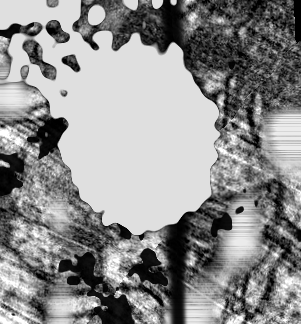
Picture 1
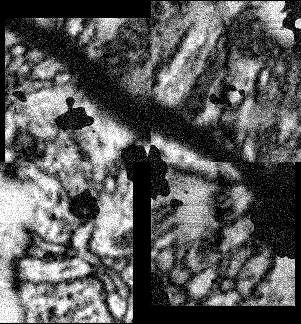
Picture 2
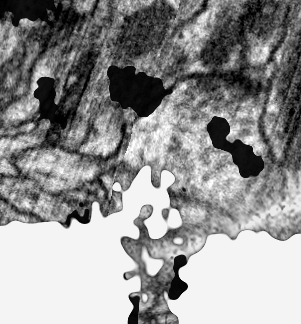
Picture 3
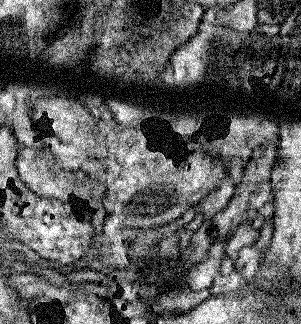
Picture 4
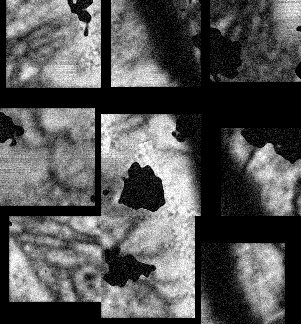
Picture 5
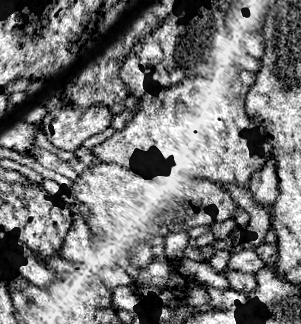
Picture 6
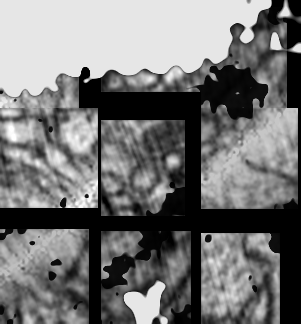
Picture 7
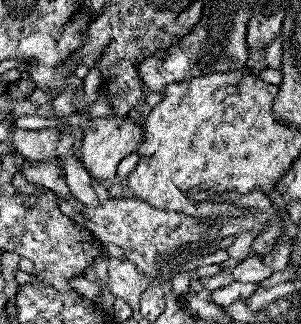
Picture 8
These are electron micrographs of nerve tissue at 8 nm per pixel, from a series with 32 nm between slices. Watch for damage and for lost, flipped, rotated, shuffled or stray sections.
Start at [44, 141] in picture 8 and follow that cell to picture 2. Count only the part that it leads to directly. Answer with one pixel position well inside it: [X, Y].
[99, 126]

